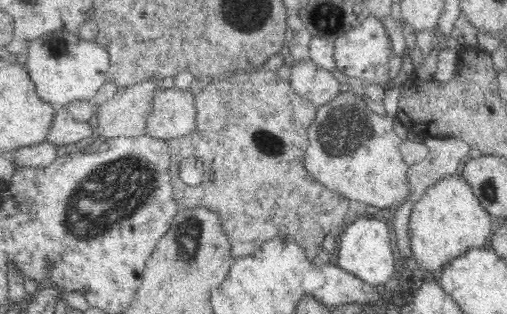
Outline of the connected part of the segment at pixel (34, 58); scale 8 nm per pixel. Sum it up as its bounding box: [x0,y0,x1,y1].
[24,30,110,105]

